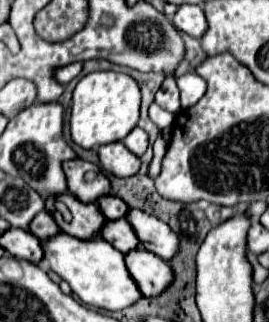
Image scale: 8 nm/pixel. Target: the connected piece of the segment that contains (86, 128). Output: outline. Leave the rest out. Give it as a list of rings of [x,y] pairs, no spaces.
[[[112,70],[90,72],[74,88],[72,108],[70,108],[72,140],[82,148],[94,148],[126,138],[138,124],[140,98],[142,98],[140,86],[132,76]]]

